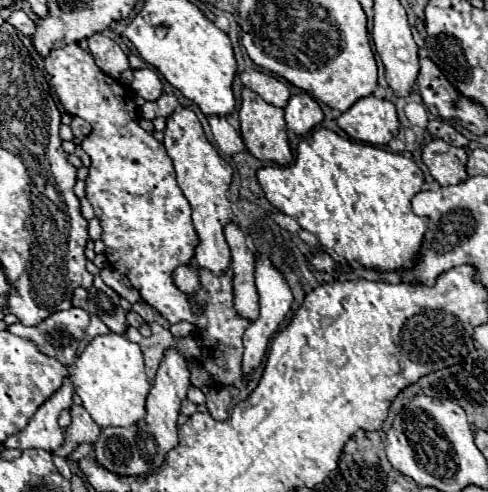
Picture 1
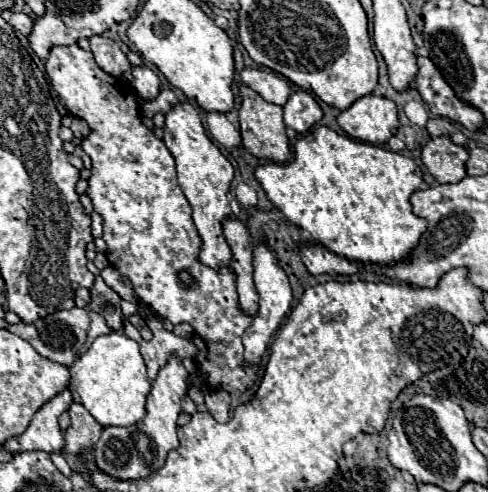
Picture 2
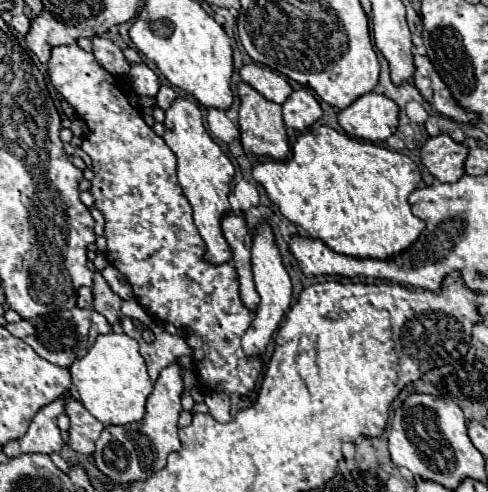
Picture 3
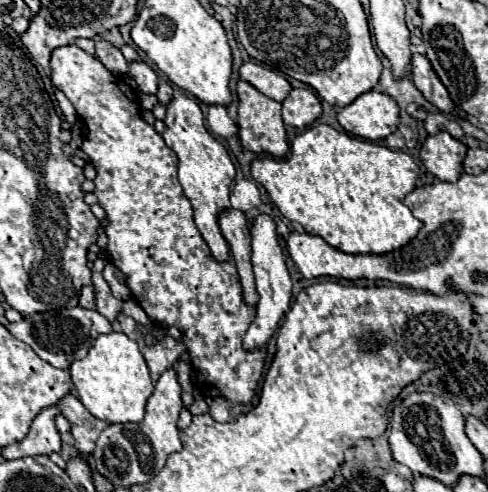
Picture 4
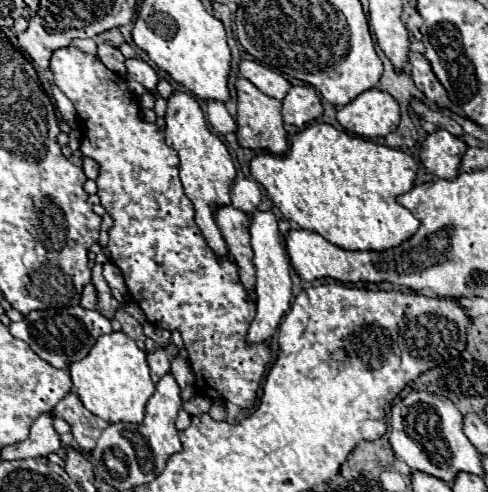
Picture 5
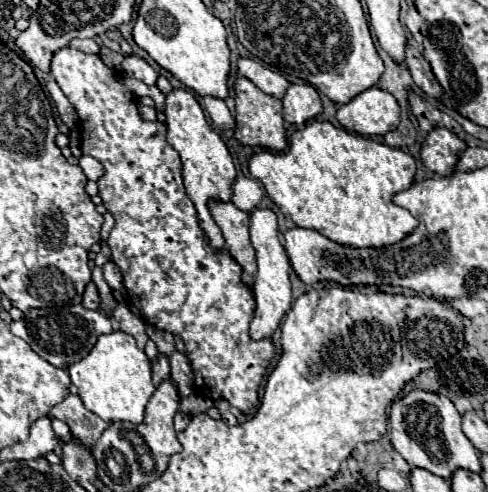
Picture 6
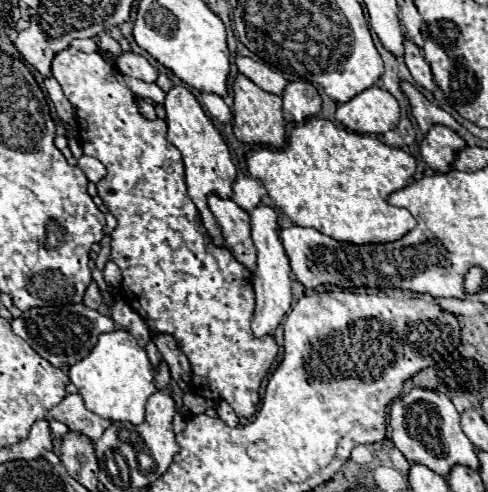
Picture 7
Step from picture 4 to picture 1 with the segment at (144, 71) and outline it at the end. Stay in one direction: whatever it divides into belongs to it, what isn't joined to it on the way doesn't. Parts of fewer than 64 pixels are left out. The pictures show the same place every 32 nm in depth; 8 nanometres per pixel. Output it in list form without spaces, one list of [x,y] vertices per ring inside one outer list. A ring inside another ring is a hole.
[[[150,68],[134,70],[134,80],[130,86],[138,96],[142,96],[148,102],[154,102],[162,96],[162,82],[156,76],[156,72]]]

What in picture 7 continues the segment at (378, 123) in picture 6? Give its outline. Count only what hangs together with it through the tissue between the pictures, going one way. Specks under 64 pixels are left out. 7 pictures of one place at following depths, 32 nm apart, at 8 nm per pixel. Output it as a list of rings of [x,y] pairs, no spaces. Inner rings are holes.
[[[372,86],[340,104],[336,110],[336,120],[352,132],[384,134],[398,126],[400,106],[388,90]]]

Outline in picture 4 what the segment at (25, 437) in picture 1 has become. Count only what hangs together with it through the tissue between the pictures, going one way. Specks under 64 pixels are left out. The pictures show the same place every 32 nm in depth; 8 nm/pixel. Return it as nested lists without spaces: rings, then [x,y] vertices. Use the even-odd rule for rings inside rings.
[[[56,404],[52,408],[44,408],[44,412],[40,412],[34,418],[28,436],[22,442],[16,442],[16,444],[2,448],[4,458],[12,460],[12,458],[22,458],[22,456],[60,452],[62,440],[60,440],[60,434],[56,430],[56,424],[54,424],[54,418],[58,414],[60,414],[60,408]]]

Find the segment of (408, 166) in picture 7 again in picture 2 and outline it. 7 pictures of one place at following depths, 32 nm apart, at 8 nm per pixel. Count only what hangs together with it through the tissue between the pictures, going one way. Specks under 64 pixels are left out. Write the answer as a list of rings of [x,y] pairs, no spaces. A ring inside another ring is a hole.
[[[318,126],[304,134],[294,148],[294,160],[286,164],[264,164],[254,172],[256,180],[264,188],[268,200],[296,226],[308,230],[316,242],[330,252],[360,264],[392,266],[410,256],[426,230],[426,220],[416,216],[410,206],[410,196],[420,190],[422,170],[414,160],[404,154],[356,142],[348,136],[340,136],[326,126]]]

